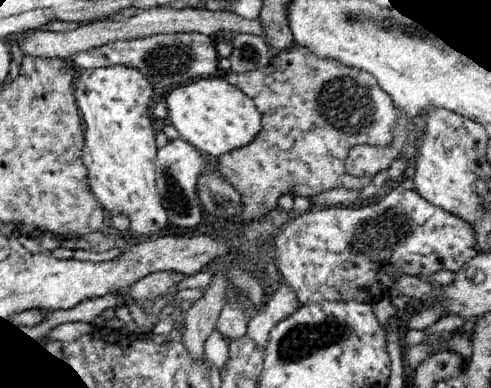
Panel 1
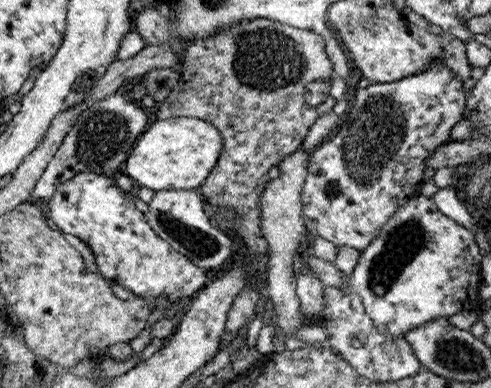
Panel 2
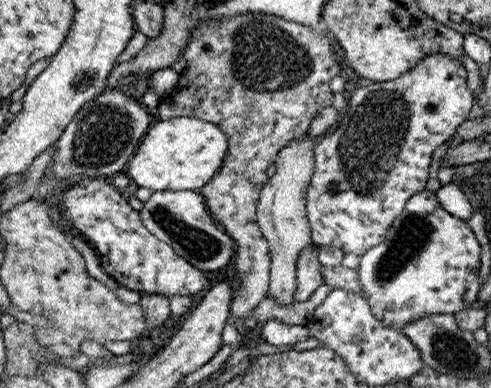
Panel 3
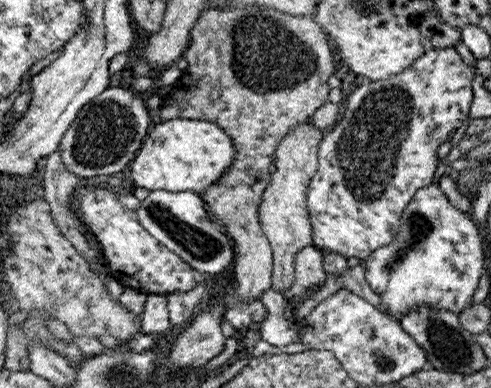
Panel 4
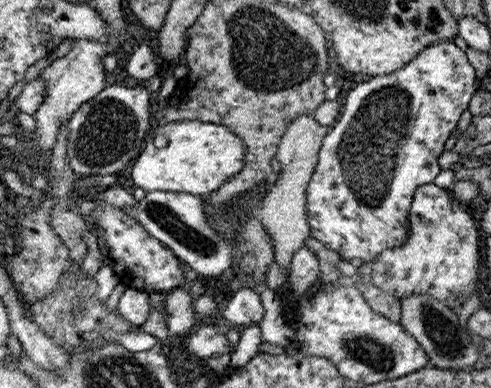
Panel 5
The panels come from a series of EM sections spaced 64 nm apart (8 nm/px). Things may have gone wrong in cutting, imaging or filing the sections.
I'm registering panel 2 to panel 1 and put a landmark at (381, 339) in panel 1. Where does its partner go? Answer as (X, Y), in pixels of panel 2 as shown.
(442, 220)

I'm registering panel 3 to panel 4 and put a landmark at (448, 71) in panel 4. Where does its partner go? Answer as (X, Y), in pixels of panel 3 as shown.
(448, 71)

